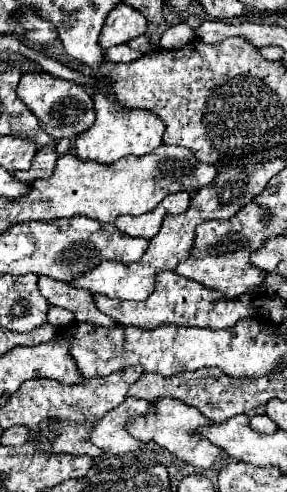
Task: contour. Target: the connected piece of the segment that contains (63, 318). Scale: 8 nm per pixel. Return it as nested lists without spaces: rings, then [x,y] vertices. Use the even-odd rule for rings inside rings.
[[[51,307],[47,315],[49,315],[49,323],[55,325],[55,327],[59,327],[59,329],[63,329],[63,327],[67,327],[67,325],[71,325],[75,321],[75,317],[73,317],[71,311],[63,313],[63,309],[59,309],[59,307]]]

